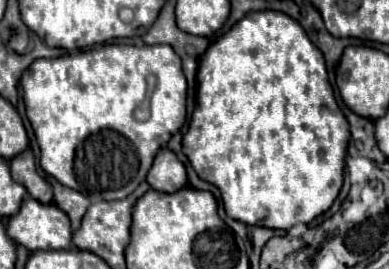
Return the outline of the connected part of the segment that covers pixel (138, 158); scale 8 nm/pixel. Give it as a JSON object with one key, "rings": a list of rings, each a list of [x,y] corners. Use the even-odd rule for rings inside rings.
{"rings":[[[104,44],[98,48],[90,48],[84,52],[76,52],[76,54],[68,54],[68,56],[60,56],[60,58],[38,58],[34,60],[28,70],[22,74],[22,92],[24,92],[24,104],[26,104],[26,116],[34,128],[38,146],[40,146],[40,166],[46,174],[54,176],[60,184],[78,190],[90,198],[96,196],[96,200],[122,200],[128,194],[132,194],[136,190],[136,186],[146,178],[152,160],[156,156],[156,152],[170,140],[170,136],[174,132],[178,132],[182,128],[182,124],[186,122],[186,78],[182,74],[182,66],[180,66],[180,58],[178,54],[174,54],[174,50],[170,46],[128,46],[128,44]],[[156,76],[156,88],[152,90],[152,94],[148,96],[148,78]]]}

